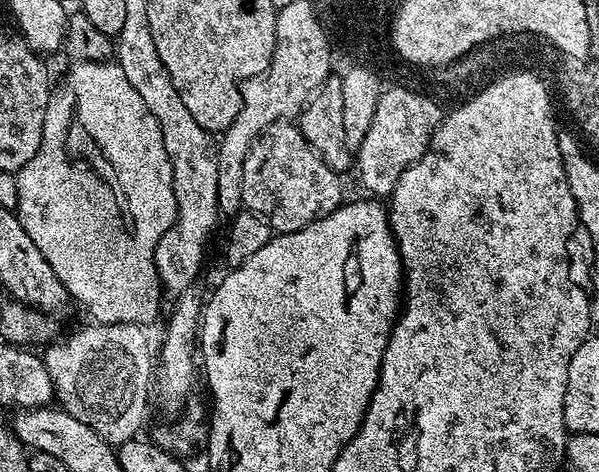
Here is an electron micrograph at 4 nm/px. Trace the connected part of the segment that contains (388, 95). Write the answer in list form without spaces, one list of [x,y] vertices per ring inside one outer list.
[[[393,87],[382,90],[379,105],[375,109],[375,117],[371,121],[371,129],[367,129],[367,137],[363,137],[363,145],[355,149],[355,172],[361,178],[361,183],[366,187],[368,194],[373,197],[392,196],[399,177],[411,165],[415,165],[429,149],[429,142],[433,139],[437,127],[441,124],[443,110],[433,99],[420,95],[417,91],[408,91],[405,87]]]

